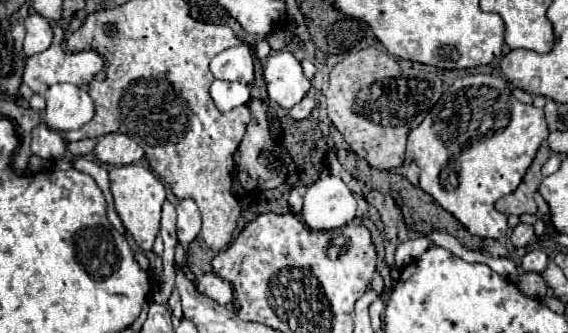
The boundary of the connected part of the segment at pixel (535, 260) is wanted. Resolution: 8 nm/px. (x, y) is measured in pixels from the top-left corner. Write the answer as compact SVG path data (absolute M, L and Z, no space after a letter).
M529 250L529 252L523 256L523 262L521 262L521 266L523 266L525 270L529 270L529 272L539 272L539 274L547 268L547 264L549 264L549 258L547 258L547 254L545 254L543 250Z

